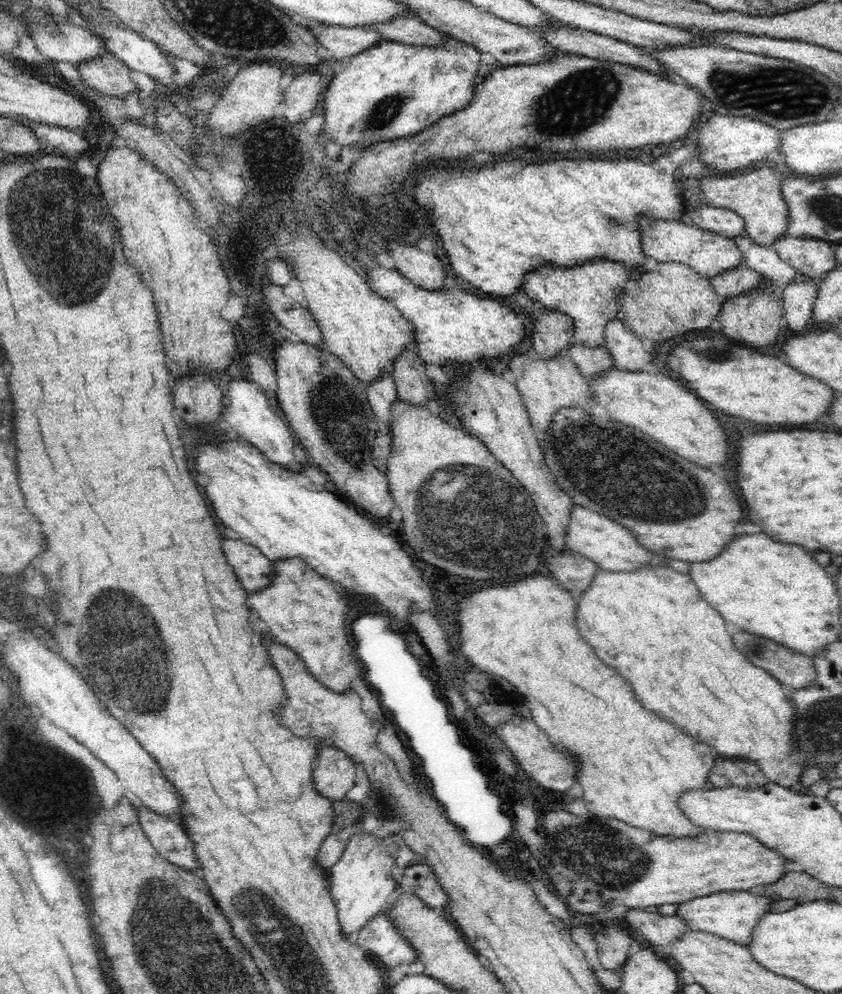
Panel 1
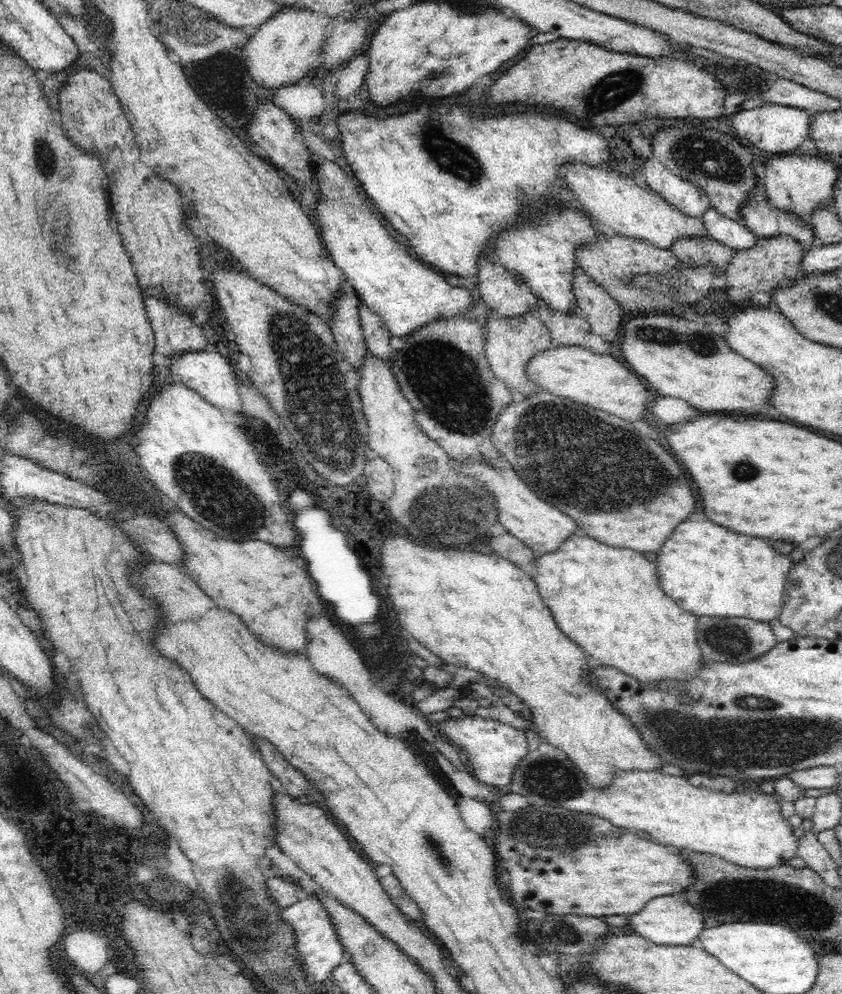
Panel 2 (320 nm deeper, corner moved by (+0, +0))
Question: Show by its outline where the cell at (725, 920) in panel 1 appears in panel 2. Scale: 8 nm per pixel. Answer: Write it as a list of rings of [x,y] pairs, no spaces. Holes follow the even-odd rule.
[[[676,895],[651,898],[642,910],[627,916],[627,924],[634,934],[664,946],[694,946],[697,936],[706,927],[702,926],[702,920],[704,916],[700,910]]]

